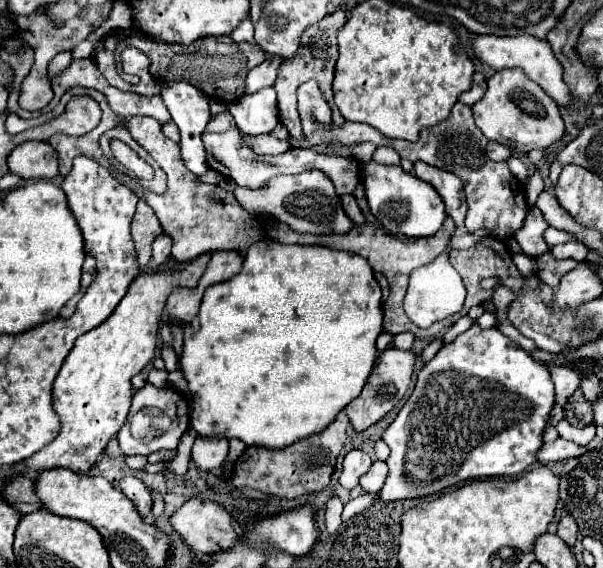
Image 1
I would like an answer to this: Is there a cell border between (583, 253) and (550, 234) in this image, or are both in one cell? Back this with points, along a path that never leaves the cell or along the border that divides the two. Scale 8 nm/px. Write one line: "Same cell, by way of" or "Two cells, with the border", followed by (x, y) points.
Two cells, with the border (550, 248), (554, 247), (555, 245), (568, 243), (574, 240)

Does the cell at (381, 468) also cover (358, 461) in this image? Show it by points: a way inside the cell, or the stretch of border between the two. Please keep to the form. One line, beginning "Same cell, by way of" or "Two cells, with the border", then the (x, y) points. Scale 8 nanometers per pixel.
Two cells, with the border (359, 485), (361, 477), (365, 475), (367, 471), (369, 471), (372, 462)

